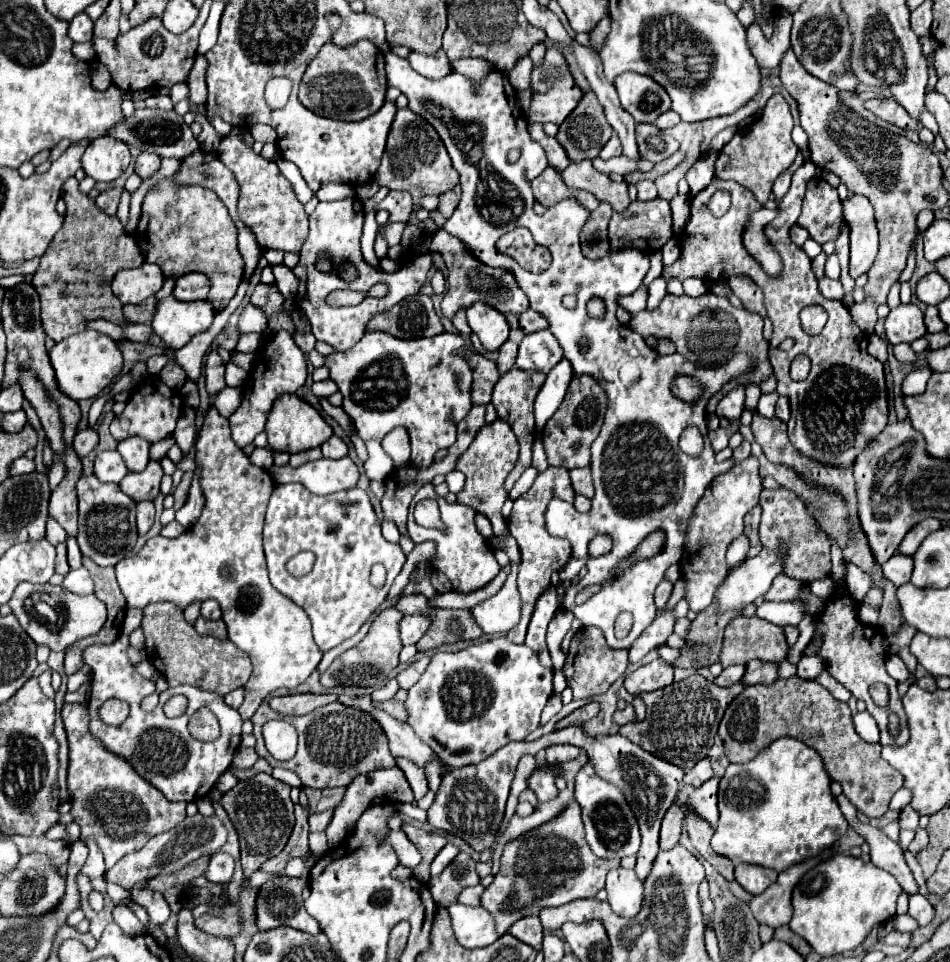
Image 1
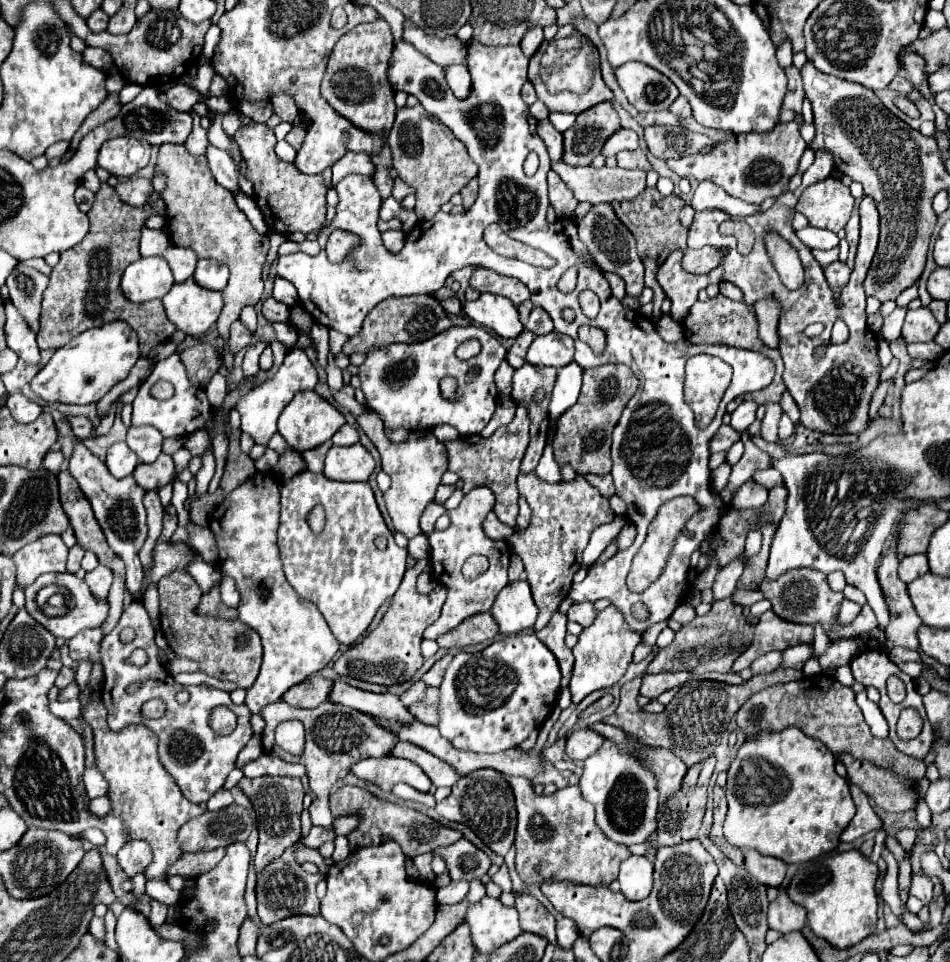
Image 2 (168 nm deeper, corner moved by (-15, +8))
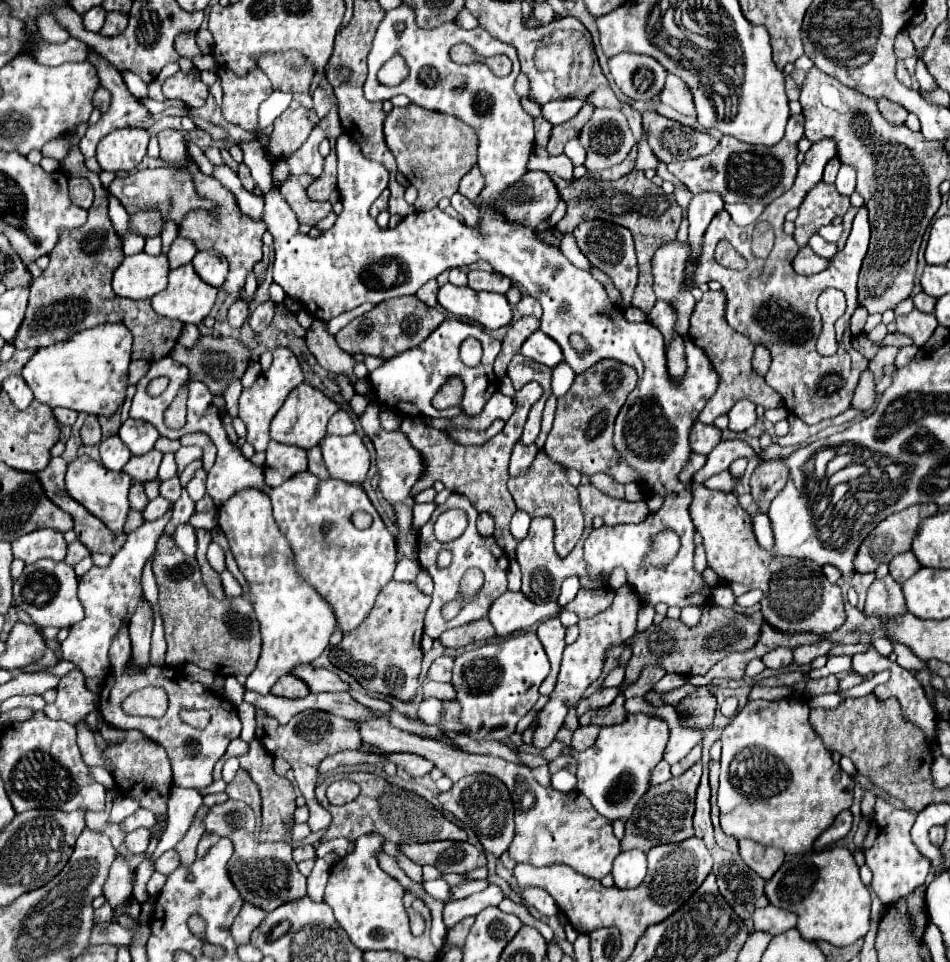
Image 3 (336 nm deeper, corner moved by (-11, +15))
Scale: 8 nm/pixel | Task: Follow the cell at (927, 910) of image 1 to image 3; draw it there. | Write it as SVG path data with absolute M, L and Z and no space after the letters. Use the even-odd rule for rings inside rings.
M877 799L875 805L875 819L871 821L871 829L865 837L865 843L861 851L865 853L867 865L873 871L873 891L883 901L883 905L891 905L909 893L913 893L917 887L925 883L925 877L929 873L929 859L919 853L915 843L911 841L911 827L915 823L915 815L907 809L897 809L889 805L883 799Z

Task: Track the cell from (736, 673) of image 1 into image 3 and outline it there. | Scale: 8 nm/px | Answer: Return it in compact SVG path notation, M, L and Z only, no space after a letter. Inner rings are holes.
M777 647L777 649L769 651L767 655L763 655L761 661L763 661L765 667L769 667L769 669L781 669L781 667L787 667L787 665L793 661L793 655L791 655L791 649L787 649L787 647Z

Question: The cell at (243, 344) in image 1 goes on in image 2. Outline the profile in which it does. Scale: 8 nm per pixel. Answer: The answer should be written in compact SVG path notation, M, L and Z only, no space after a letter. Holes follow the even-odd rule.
M257 342L255 346L249 346L247 354L245 354L245 360L243 360L243 372L245 376L255 376L259 372L259 354L263 352L265 344L263 342Z

